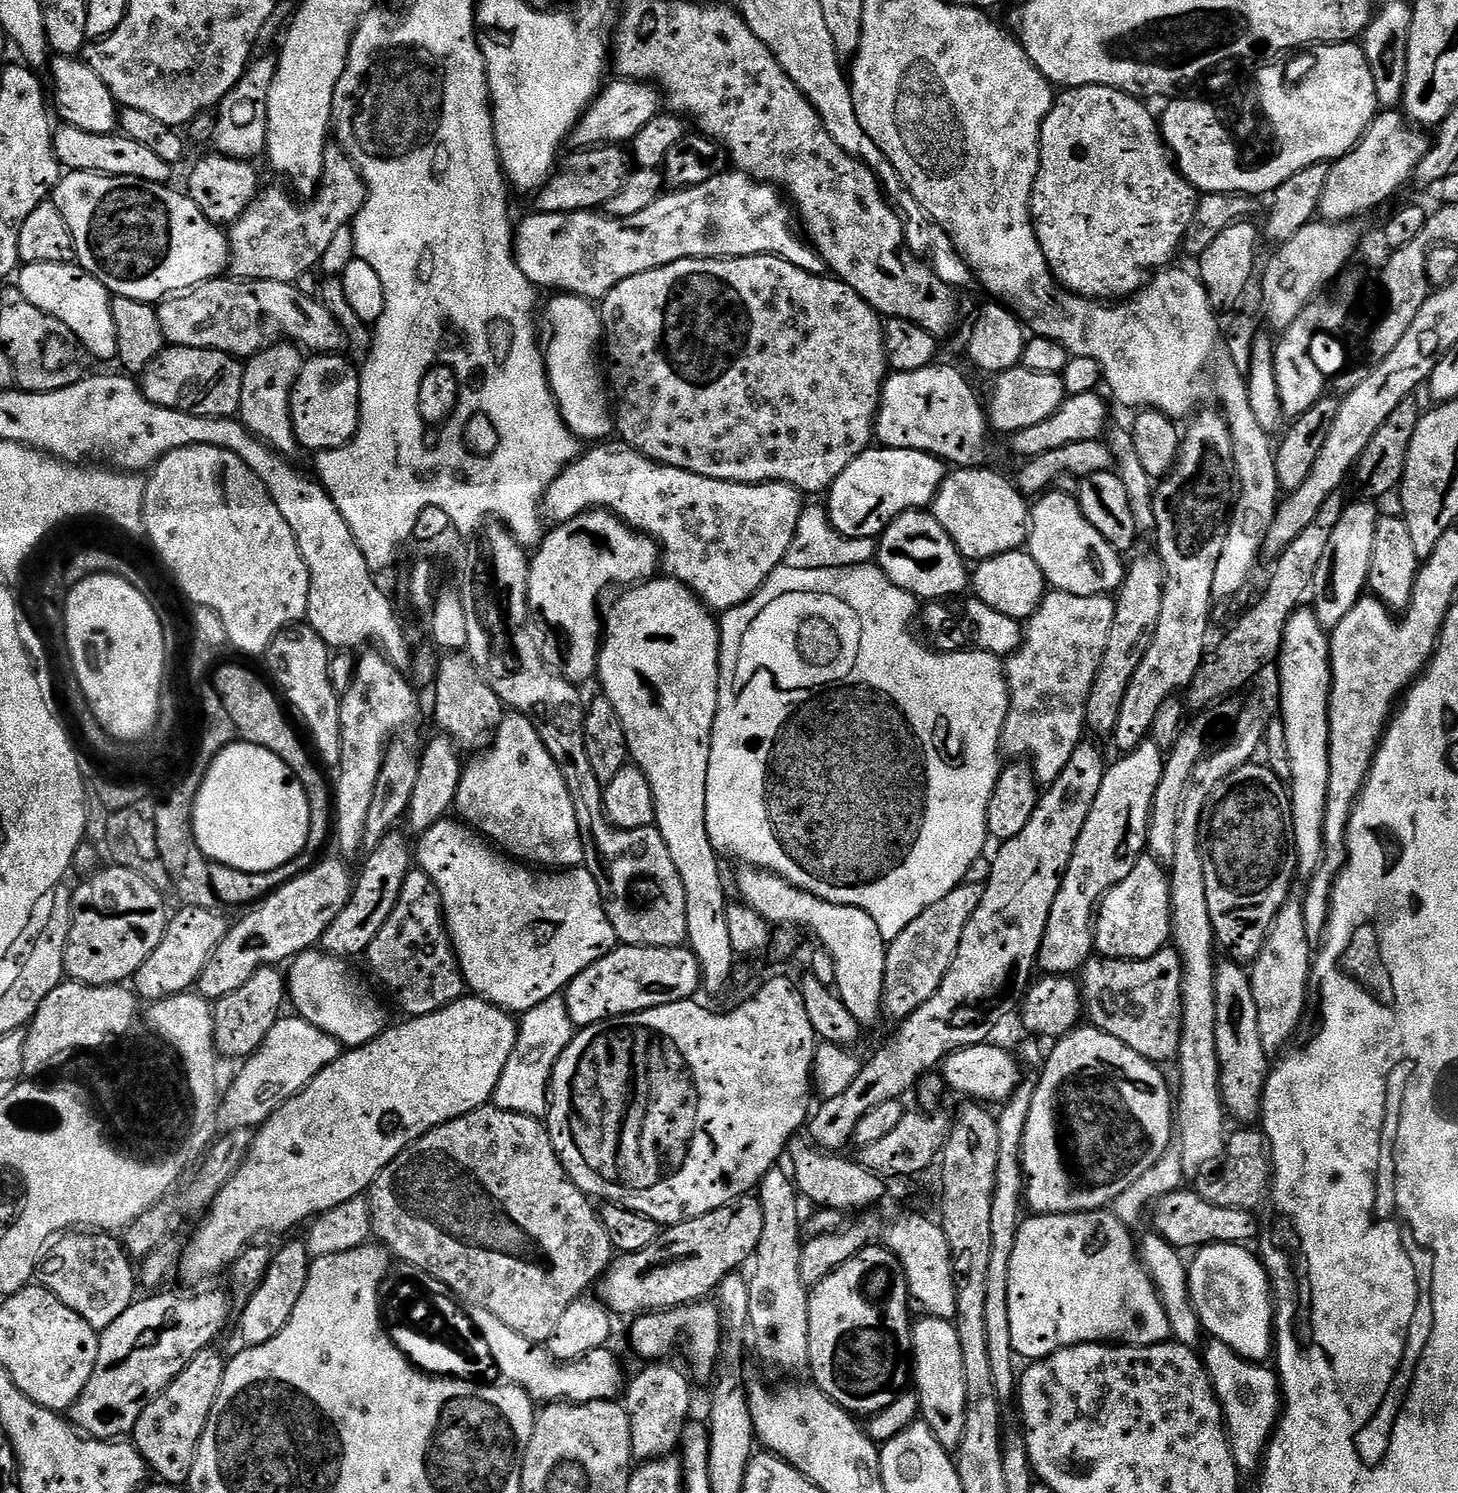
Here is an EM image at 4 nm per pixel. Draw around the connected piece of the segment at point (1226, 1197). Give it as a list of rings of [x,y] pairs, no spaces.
[[[1260,1130],[1236,1131],[1240,1132],[1234,1133],[1233,1136],[1231,1133],[1227,1137],[1222,1153],[1222,1163],[1213,1162],[1201,1172],[1196,1173],[1194,1191],[1214,1206],[1256,1210],[1259,1204],[1261,1207],[1265,1203],[1272,1179],[1272,1158],[1268,1151],[1268,1141]]]

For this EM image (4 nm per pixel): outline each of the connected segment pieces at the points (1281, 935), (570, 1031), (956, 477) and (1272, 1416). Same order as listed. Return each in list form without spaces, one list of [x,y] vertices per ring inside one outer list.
[[[1289,898],[1278,910],[1262,950],[1250,964],[1254,1002],[1258,1006],[1258,1034],[1262,1034],[1262,1046],[1269,1054],[1279,1053],[1300,1024],[1300,1015],[1308,1004],[1313,959],[1314,946],[1306,938],[1303,903]]]
[[[557,994],[557,996],[550,996],[542,1000],[543,998],[537,1001],[532,1006],[534,1008],[530,1009],[524,1018],[523,1016],[521,1017],[516,1035],[516,1045],[510,1054],[510,1062],[506,1062],[506,1070],[502,1070],[502,1078],[498,1082],[494,1097],[494,1104],[497,1108],[537,1118],[543,1117],[547,1113],[550,1103],[550,1085],[553,1068],[576,1033],[576,1027],[569,1016],[569,1012],[566,1010],[563,995]]]
[[[988,466],[975,468],[957,467],[945,475],[942,486],[936,495],[936,501],[930,506],[936,521],[950,534],[954,546],[964,556],[965,561],[979,562],[989,560],[992,556],[1015,552],[1025,547],[1030,527],[1030,504],[1020,493],[1011,479],[1008,480],[1000,472],[991,472]]]
[[[1212,1340],[1209,1345],[1208,1349],[1203,1349],[1202,1361],[1212,1388],[1216,1391],[1216,1397],[1220,1400],[1224,1429],[1228,1431],[1234,1462],[1241,1473],[1255,1473],[1282,1415],[1279,1379],[1271,1367],[1260,1362],[1244,1360],[1221,1340]]]

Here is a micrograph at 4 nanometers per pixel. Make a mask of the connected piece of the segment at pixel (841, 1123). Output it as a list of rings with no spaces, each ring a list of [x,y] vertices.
[[[1081,742],[1070,754],[1070,762],[1058,774],[1052,784],[1043,789],[1040,801],[1036,804],[1034,814],[1026,827],[1015,838],[1003,841],[992,860],[992,873],[988,881],[983,881],[984,893],[978,902],[978,910],[970,914],[970,922],[966,922],[966,930],[962,930],[962,942],[958,942],[958,954],[954,954],[954,962],[942,978],[942,986],[914,1014],[899,1021],[896,1041],[889,1048],[880,1048],[861,1067],[858,1078],[838,1098],[823,1101],[820,1109],[811,1113],[806,1124],[806,1136],[817,1148],[828,1154],[836,1154],[847,1144],[853,1143],[858,1122],[874,1106],[882,1106],[887,1100],[900,1100],[903,1092],[916,1080],[916,1072],[928,1072],[932,1067],[943,1065],[944,1058],[959,1048],[969,1048],[975,1044],[983,1044],[988,1036],[1000,1024],[1000,1019],[1008,1012],[1008,1004],[1012,1004],[1021,995],[1022,989],[1029,983],[1028,975],[1037,967],[1040,954],[1040,943],[1046,930],[1046,922],[1050,918],[1050,906],[1054,906],[1054,898],[1060,889],[1062,878],[1066,874],[1066,866],[1070,866],[1070,858],[1074,854],[1074,846],[1078,842],[1078,834],[1082,834],[1082,826],[1086,826],[1086,818],[1090,814],[1090,806],[1094,806],[1094,798],[1098,798],[1098,790],[1102,786],[1106,759],[1104,752],[1096,744]]]

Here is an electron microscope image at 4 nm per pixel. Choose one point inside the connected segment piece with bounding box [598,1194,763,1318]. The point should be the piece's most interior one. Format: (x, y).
(687, 1261)

